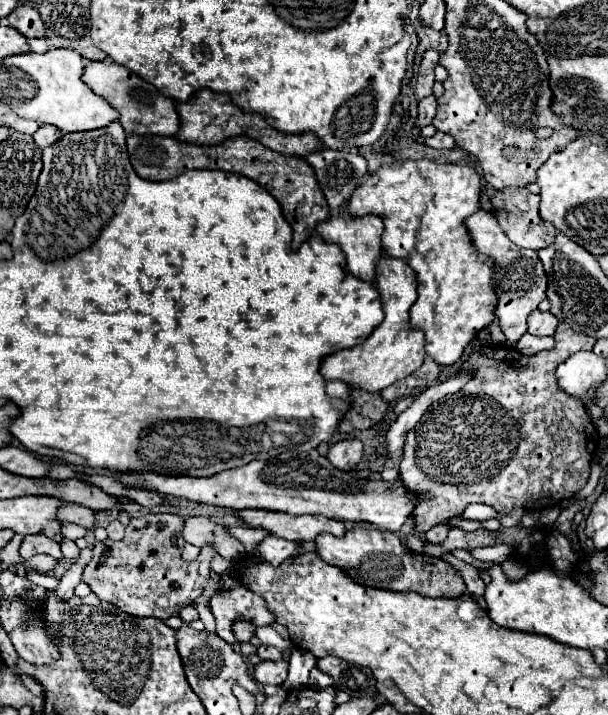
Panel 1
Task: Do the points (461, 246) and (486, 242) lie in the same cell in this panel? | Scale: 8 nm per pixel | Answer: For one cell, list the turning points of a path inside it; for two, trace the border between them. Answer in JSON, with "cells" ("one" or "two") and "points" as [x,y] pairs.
{"cells":"two","points":[[466,219],[465,224],[469,229],[476,249],[495,261],[493,286],[498,296],[498,304],[495,310],[496,319]]}

